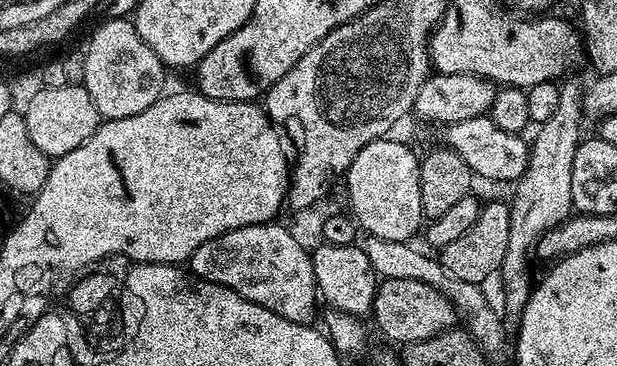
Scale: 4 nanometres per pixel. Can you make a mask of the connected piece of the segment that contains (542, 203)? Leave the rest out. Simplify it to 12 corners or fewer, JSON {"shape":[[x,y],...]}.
{"shape":[[559,83],[513,184],[502,310],[523,314],[535,244],[572,214],[582,86]]}

